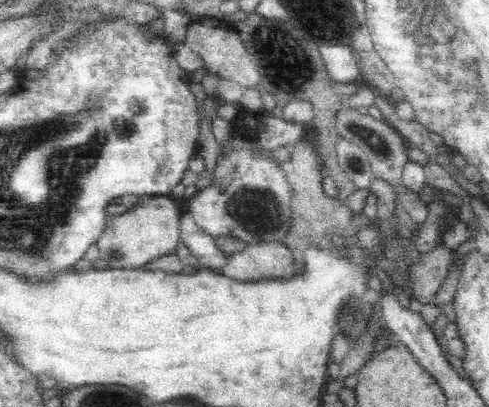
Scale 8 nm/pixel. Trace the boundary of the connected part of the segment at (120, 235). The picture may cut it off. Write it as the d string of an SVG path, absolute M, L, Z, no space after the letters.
M169 196L140 199L134 207L116 217L112 217L95 241L100 261L110 269L140 269L150 261L172 253L179 240L180 211L174 198Z

